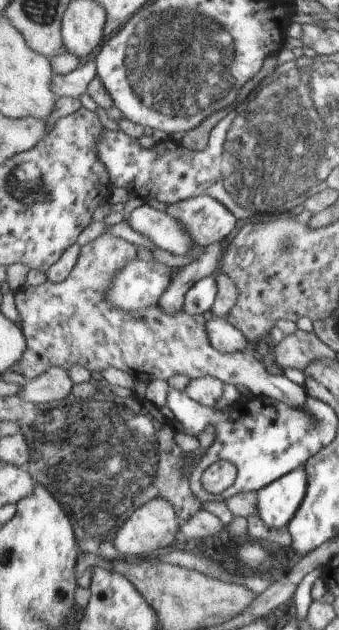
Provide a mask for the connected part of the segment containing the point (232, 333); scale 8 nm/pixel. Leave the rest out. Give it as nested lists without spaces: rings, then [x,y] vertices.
[[[214,317],[206,323],[211,346],[223,354],[241,353],[248,347],[247,338],[227,322],[227,318]]]

